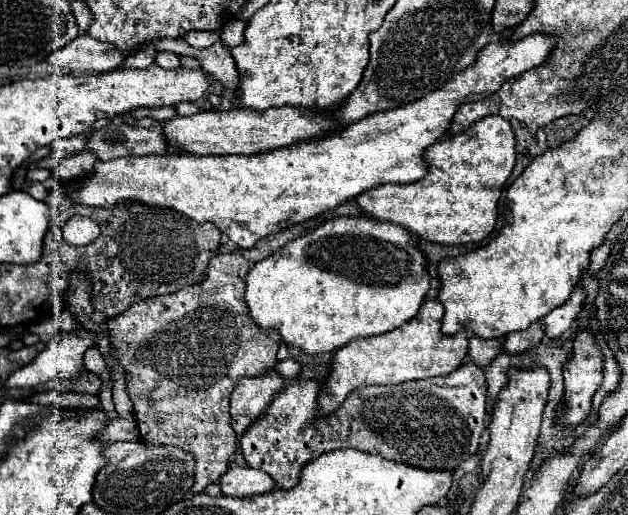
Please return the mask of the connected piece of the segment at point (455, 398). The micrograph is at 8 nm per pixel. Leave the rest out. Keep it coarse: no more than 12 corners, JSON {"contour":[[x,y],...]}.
{"contour":[[480,366],[364,386],[312,422],[320,380],[286,384],[240,438],[294,488],[356,448],[424,470],[478,452]]}

